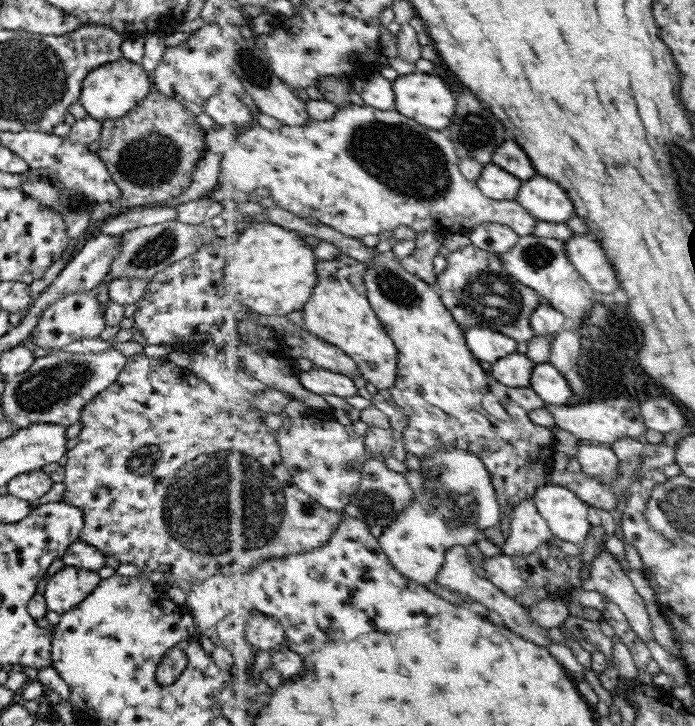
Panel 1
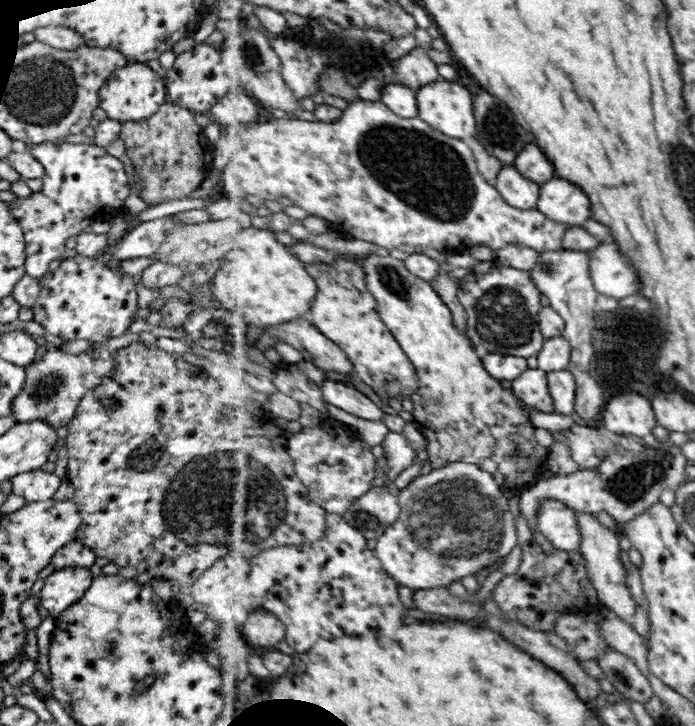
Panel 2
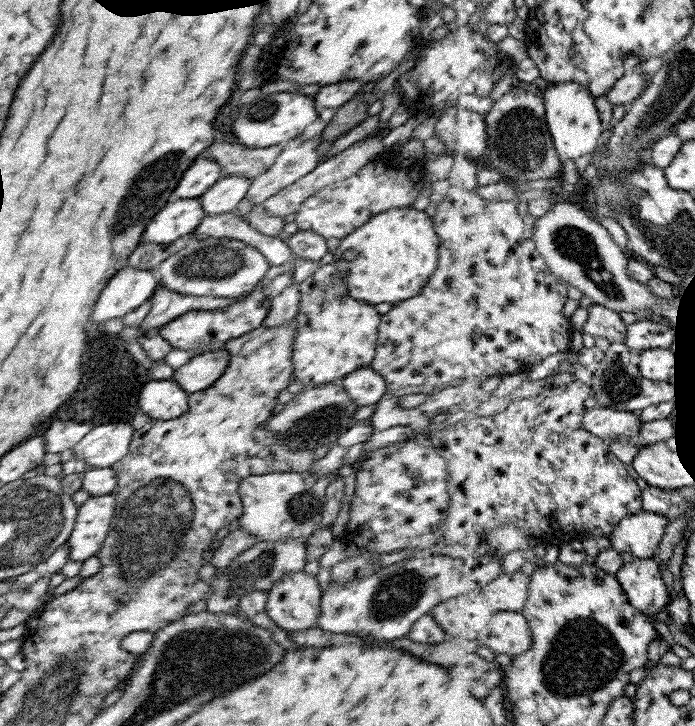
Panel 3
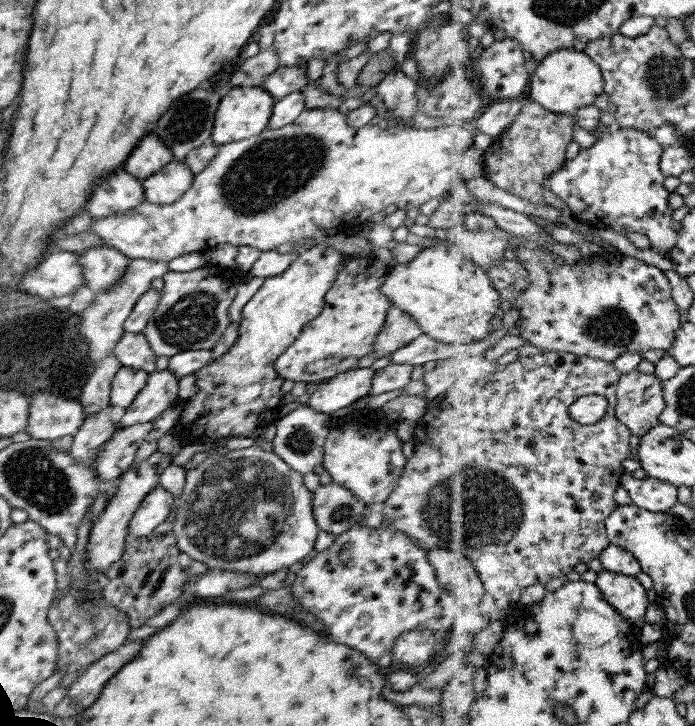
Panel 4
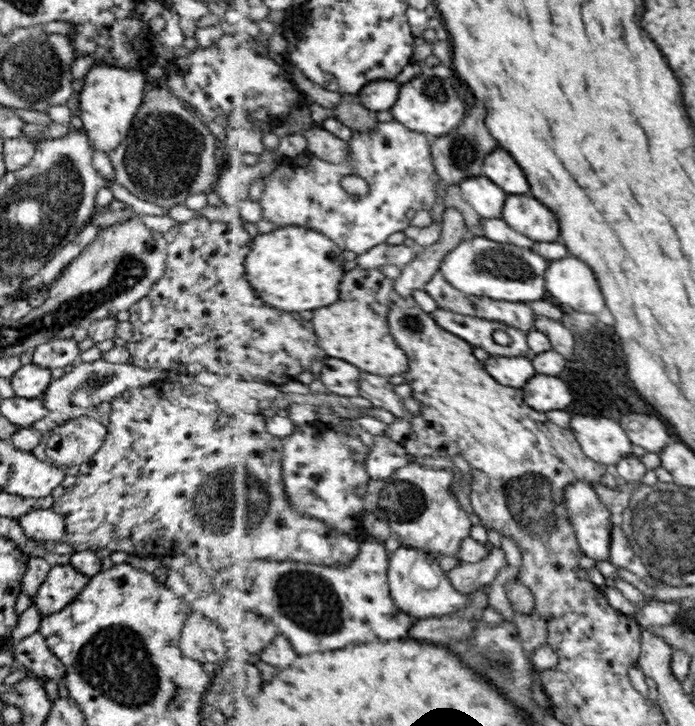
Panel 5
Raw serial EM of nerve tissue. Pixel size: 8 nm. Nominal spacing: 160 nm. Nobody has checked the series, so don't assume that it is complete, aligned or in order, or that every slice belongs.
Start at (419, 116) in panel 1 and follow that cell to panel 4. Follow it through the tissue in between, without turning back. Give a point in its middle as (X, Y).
(243, 112)

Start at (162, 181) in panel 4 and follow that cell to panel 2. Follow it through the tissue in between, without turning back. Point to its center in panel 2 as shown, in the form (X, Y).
(518, 190)

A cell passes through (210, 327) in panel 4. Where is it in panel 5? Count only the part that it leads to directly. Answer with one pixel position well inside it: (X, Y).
(520, 315)

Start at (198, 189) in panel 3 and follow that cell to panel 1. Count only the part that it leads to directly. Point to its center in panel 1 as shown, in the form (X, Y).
(511, 156)

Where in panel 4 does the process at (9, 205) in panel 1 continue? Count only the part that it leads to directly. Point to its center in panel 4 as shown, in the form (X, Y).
(618, 181)

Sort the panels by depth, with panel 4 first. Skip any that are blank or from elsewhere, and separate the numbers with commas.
4, 2, 1, 5, 3

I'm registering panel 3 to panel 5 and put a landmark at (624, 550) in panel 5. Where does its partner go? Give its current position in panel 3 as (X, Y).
(63, 541)

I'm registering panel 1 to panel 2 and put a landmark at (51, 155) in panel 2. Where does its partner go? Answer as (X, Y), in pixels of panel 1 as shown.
(31, 149)

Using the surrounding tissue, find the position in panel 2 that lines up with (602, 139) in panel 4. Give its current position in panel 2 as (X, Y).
(100, 145)

